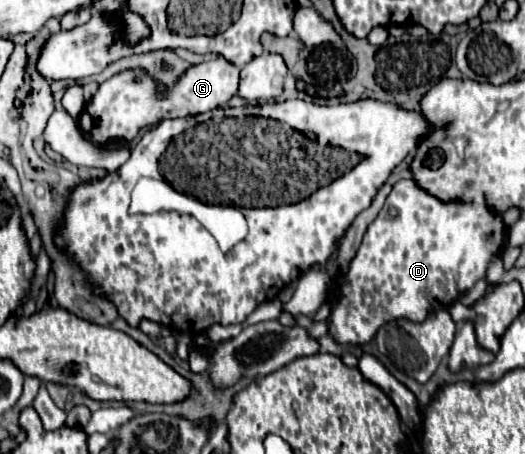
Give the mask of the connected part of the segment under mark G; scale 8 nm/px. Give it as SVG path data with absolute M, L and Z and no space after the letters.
M225 57L191 65L175 85L161 89L161 85L145 69L121 71L99 85L95 95L87 101L79 115L79 133L95 147L109 147L109 143L123 141L129 145L143 127L155 127L165 119L199 115L225 105L239 89L239 69Z

